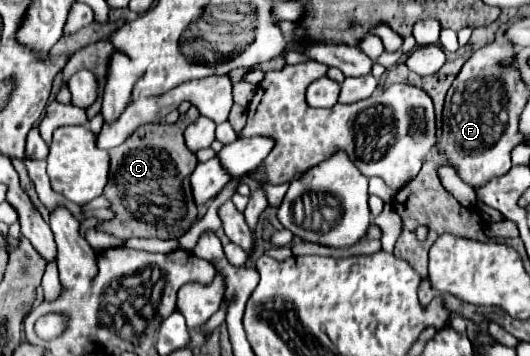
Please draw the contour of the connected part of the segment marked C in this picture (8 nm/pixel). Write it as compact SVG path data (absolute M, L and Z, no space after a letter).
M192 105L180 119L172 125L168 123L154 123L154 125L142 125L136 129L136 133L130 135L120 147L110 149L110 179L104 187L104 197L112 203L114 217L110 221L98 221L96 227L102 227L104 231L110 231L110 235L118 239L128 237L158 237L158 239L178 239L184 231L190 229L190 225L196 221L196 205L190 191L190 173L196 167L196 157L190 153L184 145L184 129L194 119L200 117L200 111Z

